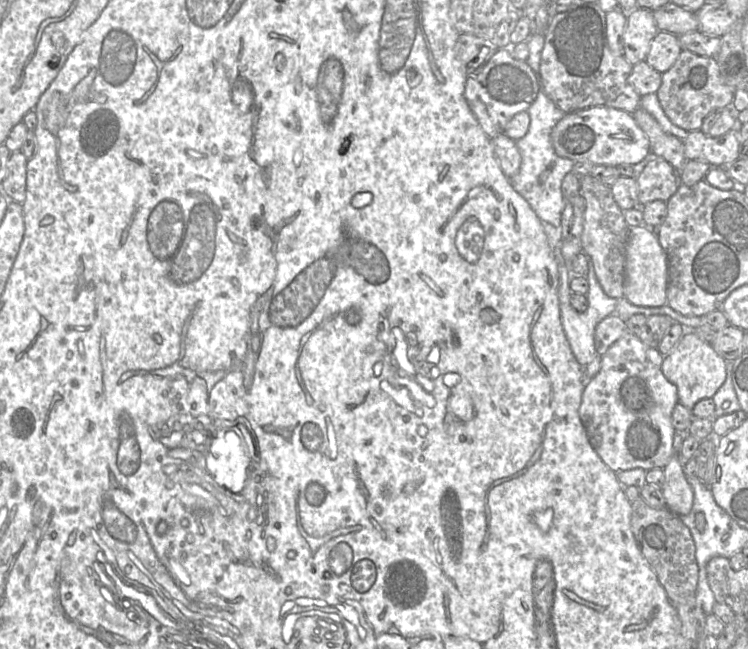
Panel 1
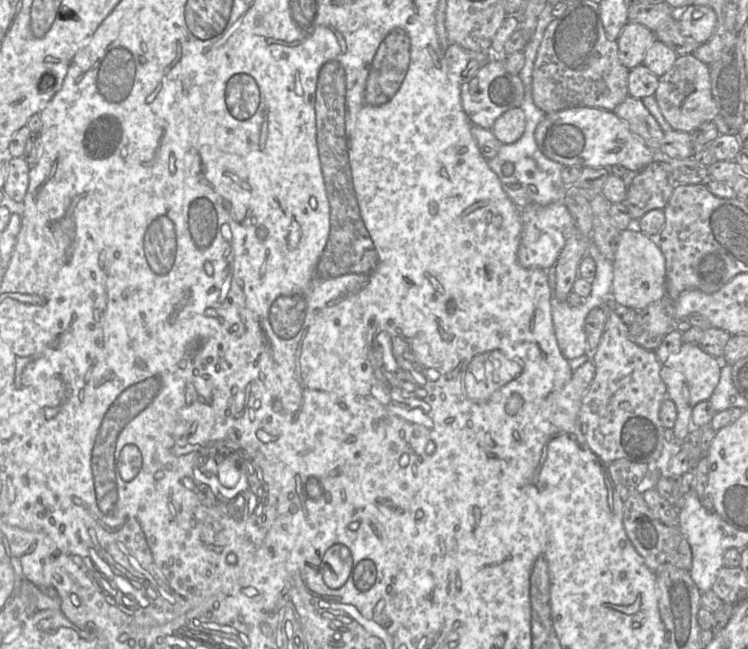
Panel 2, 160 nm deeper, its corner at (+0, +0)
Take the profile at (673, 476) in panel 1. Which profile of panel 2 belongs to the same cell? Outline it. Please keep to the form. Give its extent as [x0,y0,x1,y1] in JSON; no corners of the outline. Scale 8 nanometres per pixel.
[660,343,722,442]

